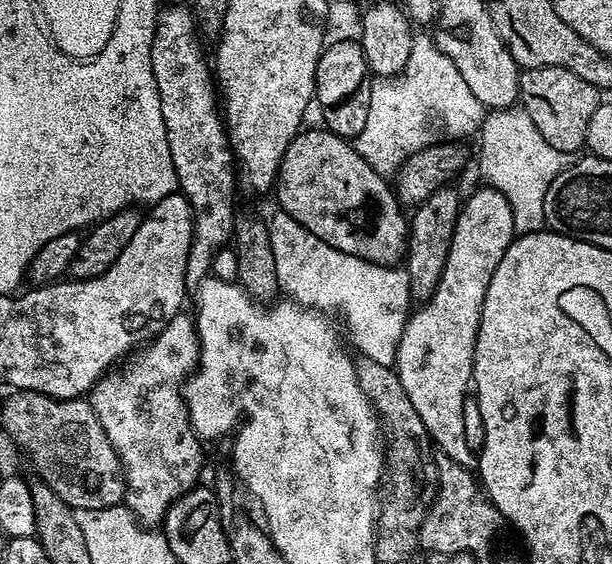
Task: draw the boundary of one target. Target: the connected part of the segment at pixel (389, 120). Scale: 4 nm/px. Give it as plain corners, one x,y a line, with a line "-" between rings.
413,41
410,60
406,60
404,70
390,78
380,78
372,86
372,99
366,102
368,115
366,128
354,139
356,150
378,173
392,176
399,171
401,164
408,159
410,152
423,150
433,141
428,134
428,118
424,110
432,110
432,98
408,98
404,106
404,94
432,94
432,82
460,82
462,72
436,47
435,41

